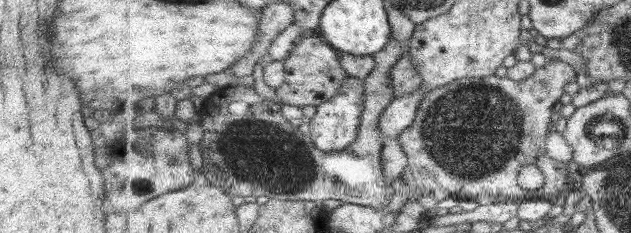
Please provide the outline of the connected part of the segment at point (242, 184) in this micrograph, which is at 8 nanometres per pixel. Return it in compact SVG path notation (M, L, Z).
M392 40L389 45L374 54L376 60L373 72L365 80L365 104L364 116L361 119L360 133L357 140L347 150L327 153L319 150L297 126L290 124L283 118L281 102L261 96L249 81L243 81L233 87L217 89L204 100L202 108L203 138L199 142L203 154L203 167L201 172L205 174L211 185L223 187L231 196L267 196L270 199L288 201L311 201L321 203L329 198L341 200L343 203L351 203L361 206L369 206L377 210L387 210L393 189L388 181L382 162L382 150L384 149L384 132L380 122L388 106L395 100L396 88L393 86L392 70L400 61L400 58L409 52L409 45L401 44L399 40Z

